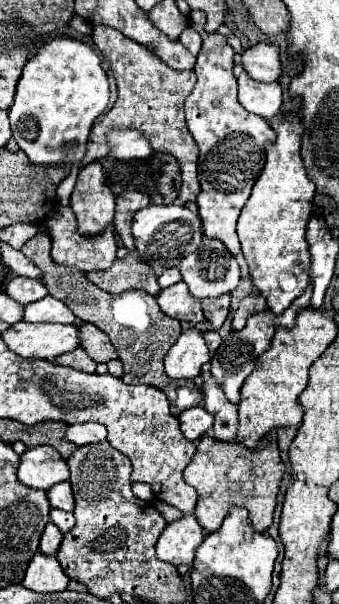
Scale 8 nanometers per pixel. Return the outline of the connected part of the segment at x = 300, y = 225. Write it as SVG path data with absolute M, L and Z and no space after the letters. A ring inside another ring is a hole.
M279 112L271 120L271 128L277 132L277 140L265 146L267 162L239 216L237 236L253 284L267 300L267 308L281 314L299 294L303 294L309 282L311 254L305 232L311 218L315 184L309 180L301 160L301 118L297 114Z

